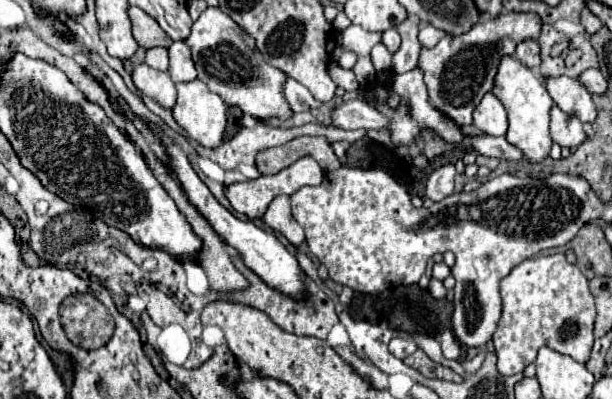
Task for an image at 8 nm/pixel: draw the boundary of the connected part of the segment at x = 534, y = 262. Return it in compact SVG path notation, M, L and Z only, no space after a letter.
M564 253L540 255L516 265L502 281L502 317L492 337L498 355L498 373L522 373L526 365L536 359L540 347L550 347L558 353L570 355L578 363L590 359L594 335L594 297L588 289L588 279L582 271L568 263Z

